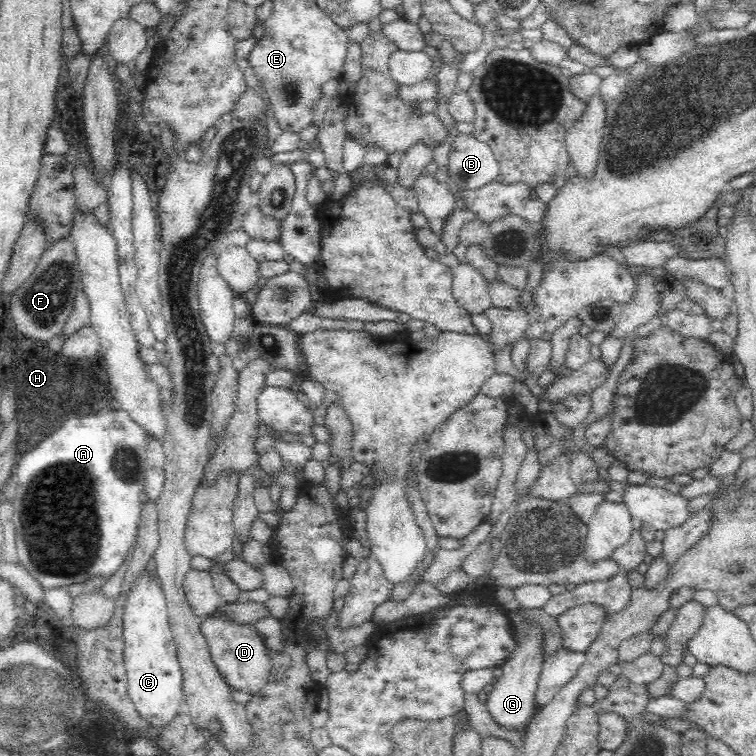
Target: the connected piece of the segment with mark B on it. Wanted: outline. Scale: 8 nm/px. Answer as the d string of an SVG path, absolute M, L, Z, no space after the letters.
M458 133L449 155L449 179L461 188L480 188L495 180L499 162L493 151L476 137Z

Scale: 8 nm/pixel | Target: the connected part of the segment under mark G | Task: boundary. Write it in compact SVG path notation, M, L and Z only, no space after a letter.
M529 630L515 645L514 652L502 664L503 674L487 690L484 701L489 716L500 728L512 729L519 733L535 714L534 692L538 686L538 674L542 670L542 637L539 630Z

